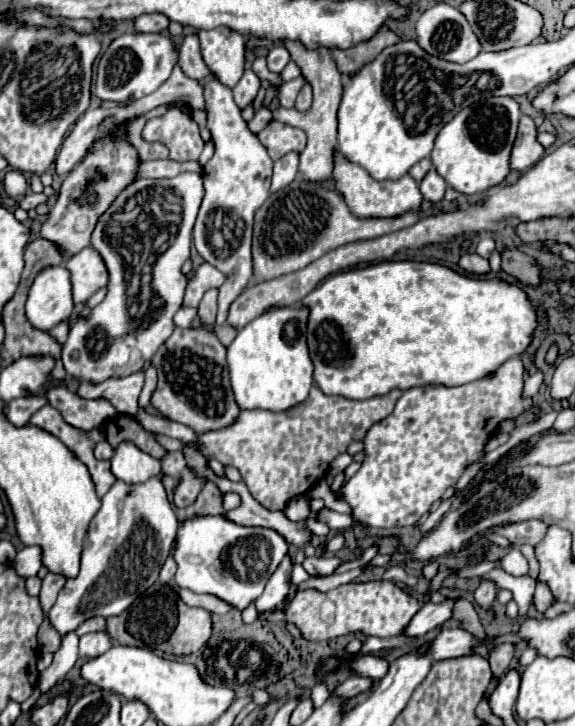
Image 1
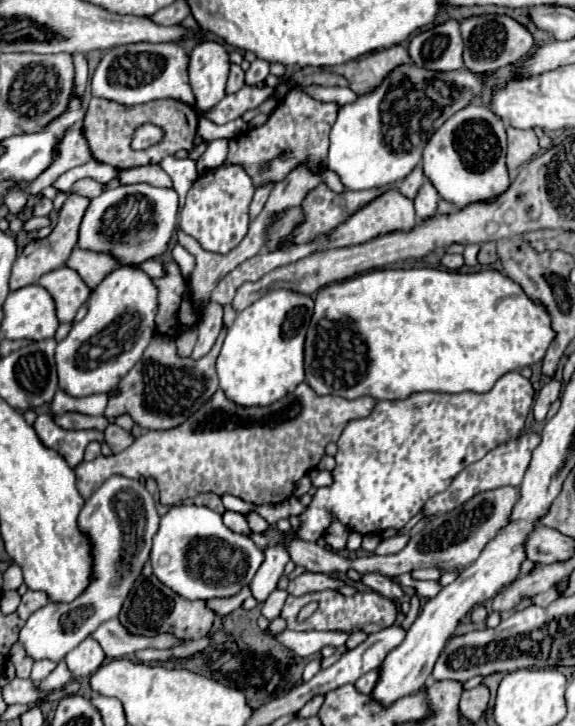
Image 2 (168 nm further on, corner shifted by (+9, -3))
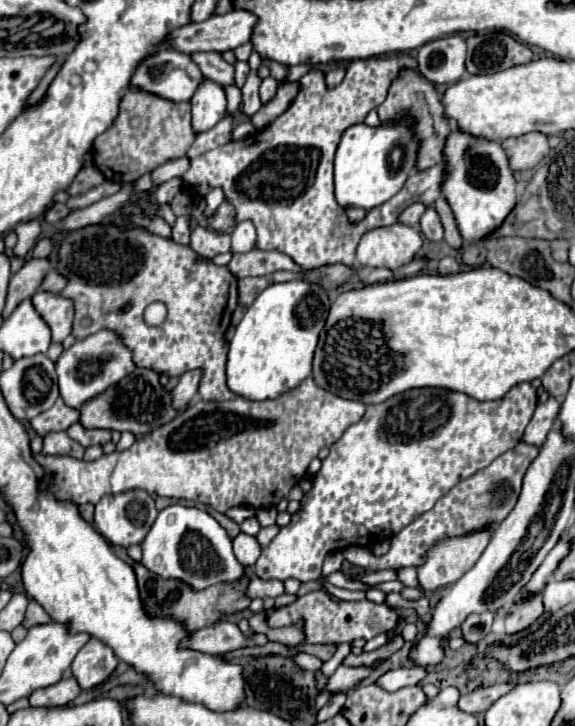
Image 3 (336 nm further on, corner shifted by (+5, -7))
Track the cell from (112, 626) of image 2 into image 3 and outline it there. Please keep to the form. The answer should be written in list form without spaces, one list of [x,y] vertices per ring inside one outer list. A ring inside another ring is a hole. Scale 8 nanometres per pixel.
[[[215,622],[211,626],[195,630],[183,646],[205,654],[227,654],[247,646],[265,646],[269,640],[265,634],[243,634],[233,622]]]

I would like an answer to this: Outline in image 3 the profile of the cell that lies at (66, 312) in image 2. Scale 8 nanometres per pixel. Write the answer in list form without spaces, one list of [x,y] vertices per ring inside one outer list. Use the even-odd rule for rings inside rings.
[[[37,292],[31,298],[35,310],[45,320],[51,330],[51,342],[63,342],[71,334],[73,326],[73,302],[69,298],[59,298],[51,292]]]

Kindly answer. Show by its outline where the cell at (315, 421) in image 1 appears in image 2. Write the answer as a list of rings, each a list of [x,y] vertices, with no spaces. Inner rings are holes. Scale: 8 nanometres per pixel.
[[[301,382],[293,394],[287,394],[275,404],[255,408],[241,408],[227,400],[221,390],[217,390],[215,398],[211,398],[207,406],[199,408],[187,422],[183,422],[183,426],[177,426],[175,430],[149,430],[147,434],[137,436],[135,442],[119,454],[113,454],[109,458],[99,456],[95,458],[95,462],[81,462],[75,468],[77,488],[87,500],[111,476],[119,474],[135,480],[151,476],[157,480],[163,506],[181,504],[201,492],[215,492],[217,496],[227,492],[255,506],[279,504],[293,494],[297,480],[317,468],[317,464],[325,456],[325,446],[329,442],[337,442],[343,428],[351,420],[369,416],[375,404],[377,400],[371,396],[361,396],[355,400],[345,400],[339,396],[317,396],[307,382]]]

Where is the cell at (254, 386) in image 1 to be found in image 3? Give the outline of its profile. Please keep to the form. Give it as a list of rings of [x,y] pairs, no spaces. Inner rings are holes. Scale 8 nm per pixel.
[[[291,280],[269,284],[255,302],[247,308],[243,320],[239,322],[231,342],[229,342],[229,358],[227,358],[227,386],[237,396],[245,396],[249,400],[263,400],[263,398],[279,398],[283,390],[293,390],[311,376],[311,362],[313,352],[319,340],[319,334],[325,326],[329,314],[329,296],[323,286],[307,280]]]

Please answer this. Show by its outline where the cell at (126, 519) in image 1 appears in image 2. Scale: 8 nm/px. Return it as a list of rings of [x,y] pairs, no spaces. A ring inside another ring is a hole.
[[[113,476],[103,482],[103,486],[85,502],[77,520],[79,530],[91,542],[91,582],[73,602],[47,602],[25,622],[23,630],[19,632],[19,642],[25,644],[25,650],[33,660],[49,658],[59,662],[69,650],[97,630],[101,622],[119,614],[123,600],[151,558],[151,542],[159,530],[159,520],[161,518],[157,514],[153,496],[147,492],[141,480]]]

